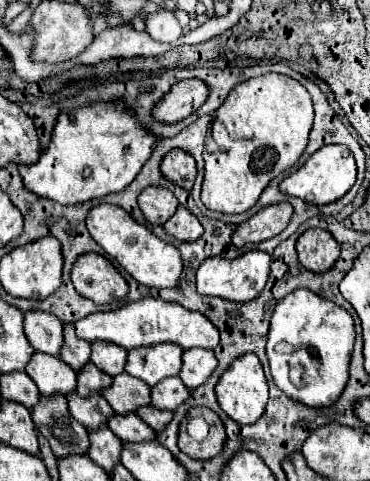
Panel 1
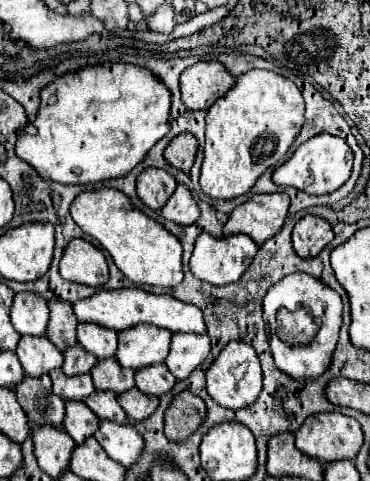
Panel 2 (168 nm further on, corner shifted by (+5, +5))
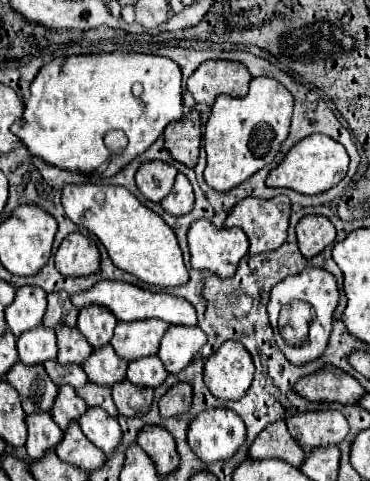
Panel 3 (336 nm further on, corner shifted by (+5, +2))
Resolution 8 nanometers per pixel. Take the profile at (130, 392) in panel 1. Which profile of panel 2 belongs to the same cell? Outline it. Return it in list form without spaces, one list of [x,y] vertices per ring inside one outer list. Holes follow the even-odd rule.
[[[115,357],[99,361],[91,371],[91,377],[97,391],[113,391],[119,395],[135,387],[135,371],[121,367]]]

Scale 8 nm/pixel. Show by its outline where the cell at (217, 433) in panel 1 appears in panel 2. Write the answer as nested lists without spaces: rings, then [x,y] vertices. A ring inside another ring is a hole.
[[[179,393],[165,413],[165,437],[181,443],[197,431],[207,415],[205,401],[193,393]]]

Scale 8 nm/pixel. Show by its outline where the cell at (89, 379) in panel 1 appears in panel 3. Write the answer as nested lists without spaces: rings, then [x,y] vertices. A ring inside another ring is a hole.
[[[57,326],[57,360],[61,364],[83,364],[85,358],[93,352],[93,346],[85,340],[85,336],[79,332],[77,326]]]

